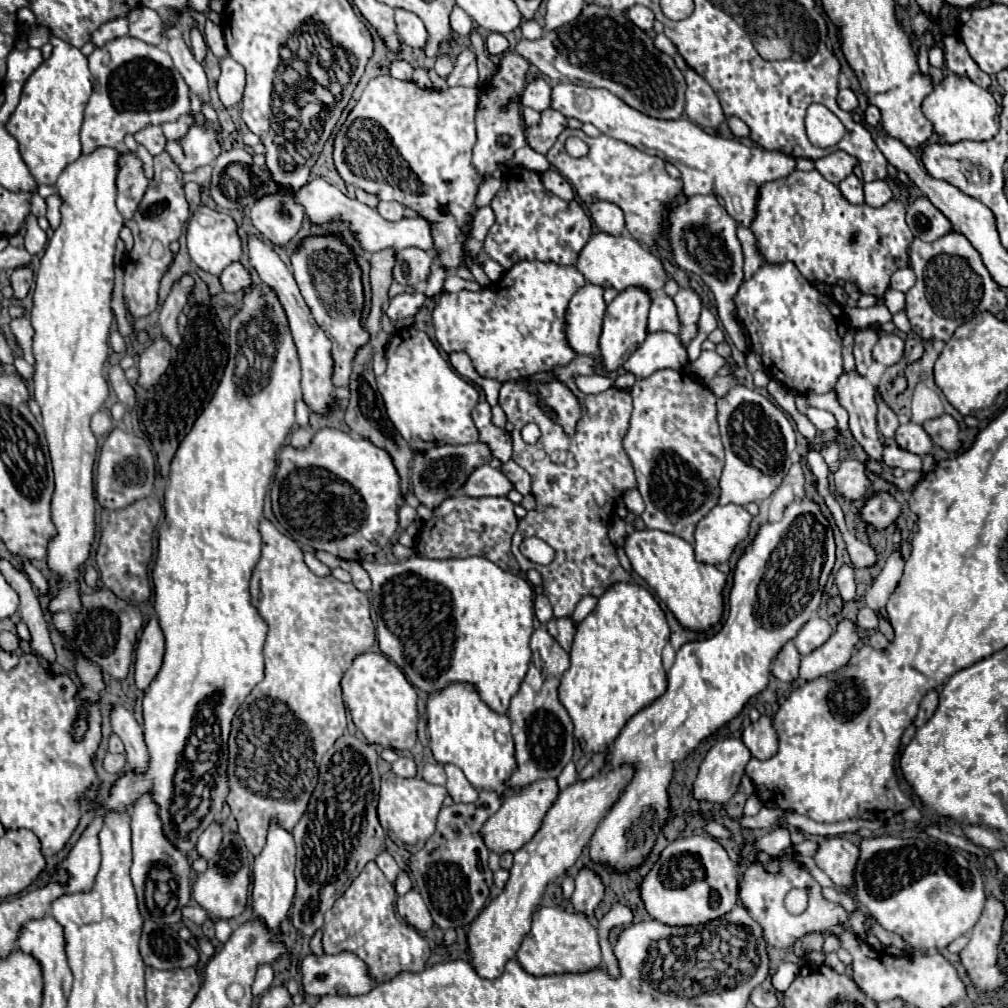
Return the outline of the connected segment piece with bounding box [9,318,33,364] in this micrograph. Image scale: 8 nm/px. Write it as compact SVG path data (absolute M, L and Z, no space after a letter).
M17 318L17 320L11 320L11 332L15 334L15 338L19 340L21 344L21 350L23 350L23 358L33 364L33 354L31 354L31 338L33 338L33 326L27 318Z

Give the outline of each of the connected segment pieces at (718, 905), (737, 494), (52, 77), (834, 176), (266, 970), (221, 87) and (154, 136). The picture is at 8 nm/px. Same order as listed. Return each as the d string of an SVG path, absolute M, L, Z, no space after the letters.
M679 838L659 854L659 860L639 884L639 894L651 918L667 926L697 926L733 910L737 902L737 868L713 838Z
M735 386L731 392L717 400L717 420L721 426L721 442L725 448L725 468L719 480L719 504L739 504L765 500L783 482L791 466L791 452L795 450L795 432L779 406L761 396L757 390Z
M51 36L49 42L53 45L53 54L25 82L19 106L7 122L7 130L17 138L21 156L37 184L53 186L63 168L81 156L79 130L87 100L93 92L93 76L81 50L55 36Z
M844 151L833 152L825 158L815 160L815 168L823 174L823 178L827 178L833 184L839 184L843 178L847 178L855 166L857 160Z
M261 964L257 968L257 978L253 982L253 994L255 996L263 994L271 986L271 982L273 982L273 970L271 970L271 966L269 964Z
M225 56L221 60L221 76L217 82L219 100L227 110L235 108L241 102L245 90L245 70L239 62L235 62L231 56Z
M149 126L149 128L143 128L143 130L139 130L133 138L137 140L137 144L145 146L145 148L149 150L151 156L161 154L163 148L165 148L165 142L167 142L167 138L165 138L163 132L161 132L161 126Z

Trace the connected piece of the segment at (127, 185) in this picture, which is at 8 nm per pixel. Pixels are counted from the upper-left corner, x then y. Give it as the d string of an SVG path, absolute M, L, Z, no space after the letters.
M123 152L119 158L119 174L117 174L117 208L125 220L133 218L147 190L147 184L149 182L143 174L141 160L131 152Z

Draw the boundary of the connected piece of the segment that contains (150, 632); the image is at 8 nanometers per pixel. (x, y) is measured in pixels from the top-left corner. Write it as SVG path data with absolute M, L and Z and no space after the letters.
M151 618L139 638L135 650L135 682L137 688L145 690L157 676L163 662L163 632L157 618Z

